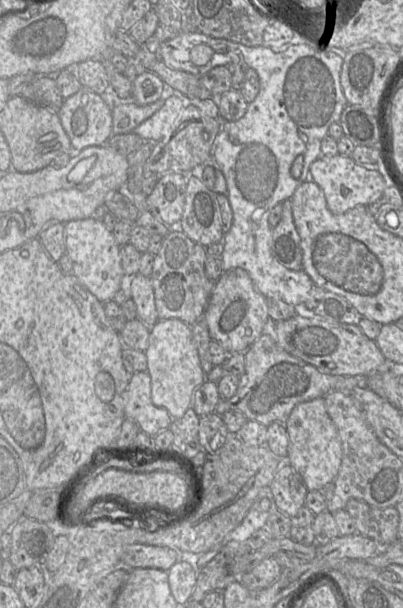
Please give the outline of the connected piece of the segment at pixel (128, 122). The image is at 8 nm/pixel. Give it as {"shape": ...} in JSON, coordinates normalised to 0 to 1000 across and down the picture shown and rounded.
{"shape":[[[407,137],[407,150],[402,151],[400,160],[375,171],[352,174],[335,168],[313,168],[280,176],[278,222],[328,219],[342,206],[395,181],[412,163],[427,156],[457,163],[457,156],[449,151],[427,146]]]}

